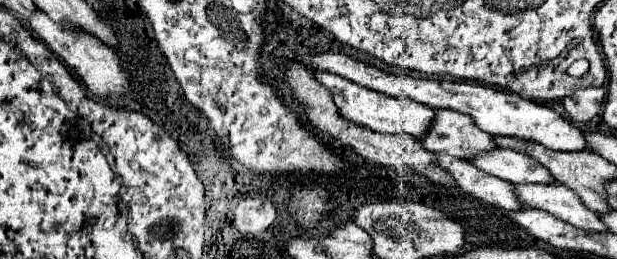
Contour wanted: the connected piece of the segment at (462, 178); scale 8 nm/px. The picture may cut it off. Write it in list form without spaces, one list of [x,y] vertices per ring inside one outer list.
[[[438,155],[440,167],[446,169],[458,183],[460,189],[464,189],[466,193],[470,193],[476,199],[482,199],[490,205],[496,205],[500,209],[506,211],[522,211],[526,209],[518,197],[514,195],[514,185],[508,181],[500,181],[484,171],[480,171],[478,167],[474,167],[468,161],[460,161],[456,157],[448,157],[448,155]]]

